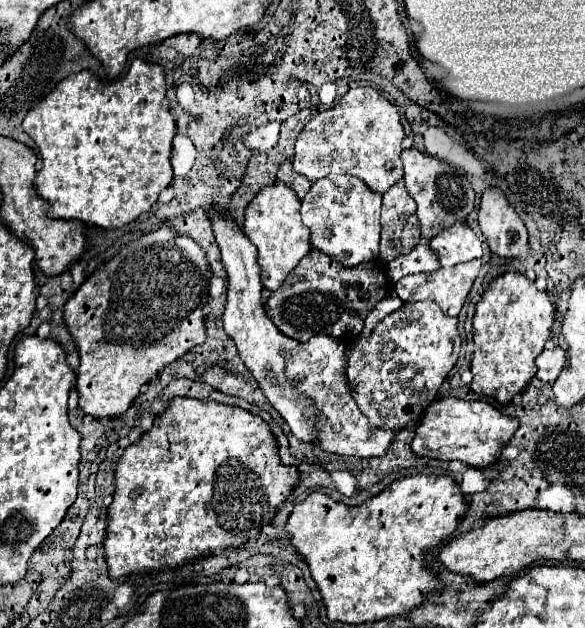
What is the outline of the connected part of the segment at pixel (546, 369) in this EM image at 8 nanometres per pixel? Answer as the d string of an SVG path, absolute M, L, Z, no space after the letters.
M556 345L556 347L548 347L548 349L544 349L544 351L536 357L536 365L538 365L536 377L538 377L540 381L554 383L556 377L560 375L560 371L562 371L562 367L566 365L566 353L564 353L564 349L560 349L558 345Z

